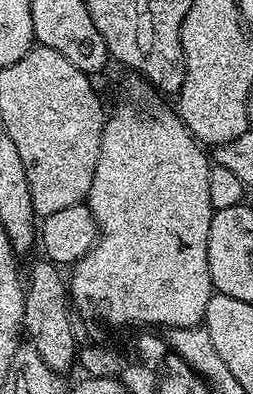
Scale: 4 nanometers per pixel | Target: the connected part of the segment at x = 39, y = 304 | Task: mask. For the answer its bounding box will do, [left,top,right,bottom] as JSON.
[24,259,79,371]

